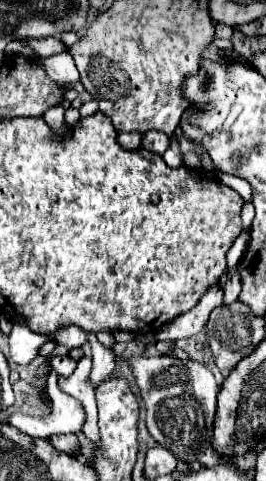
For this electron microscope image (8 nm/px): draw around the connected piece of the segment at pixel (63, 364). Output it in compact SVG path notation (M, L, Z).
M53 356L50 359L50 364L51 368L61 376L71 376L75 366L77 366L77 362L69 356Z

